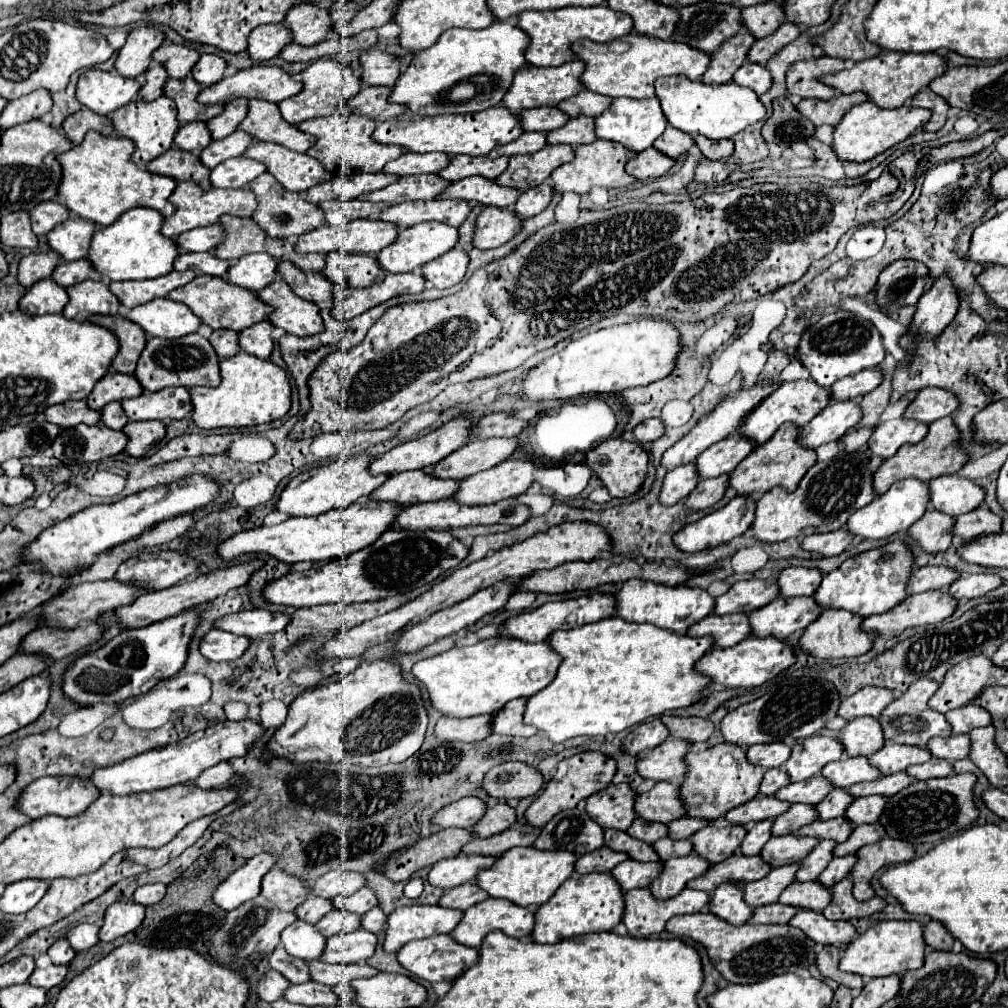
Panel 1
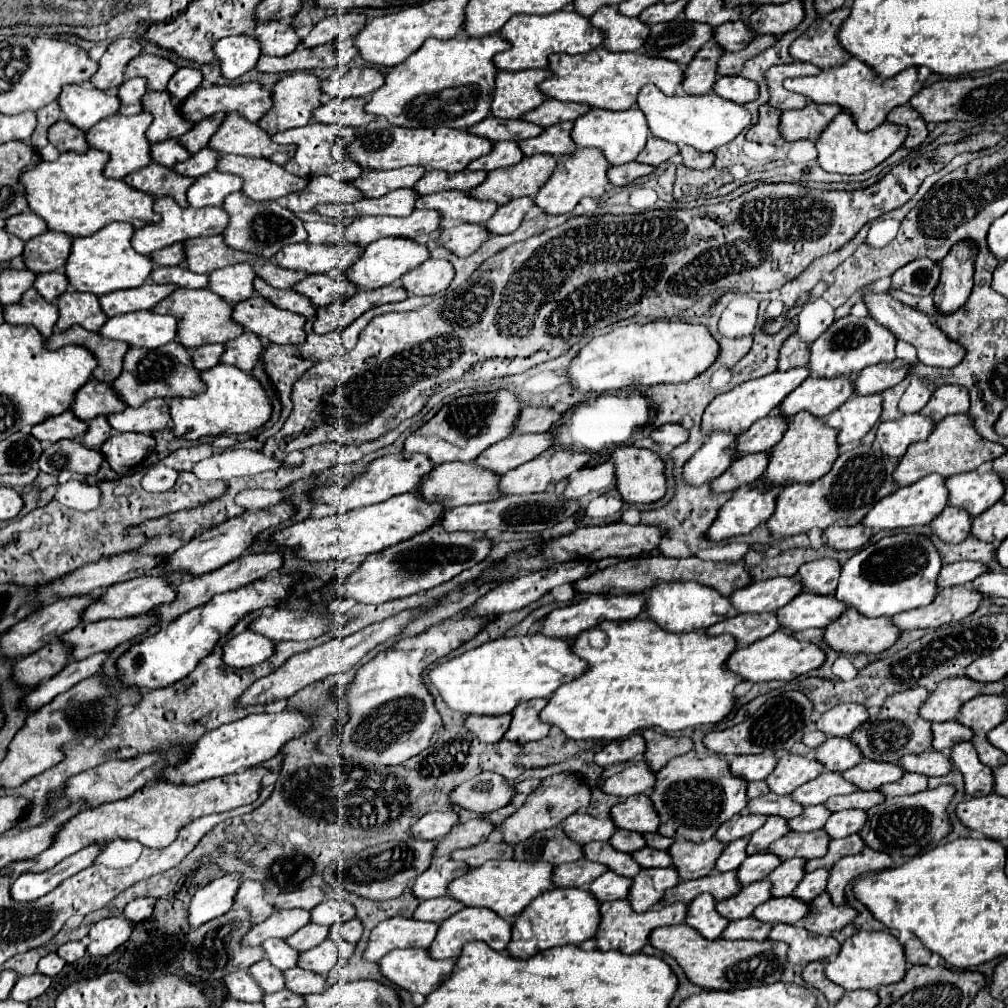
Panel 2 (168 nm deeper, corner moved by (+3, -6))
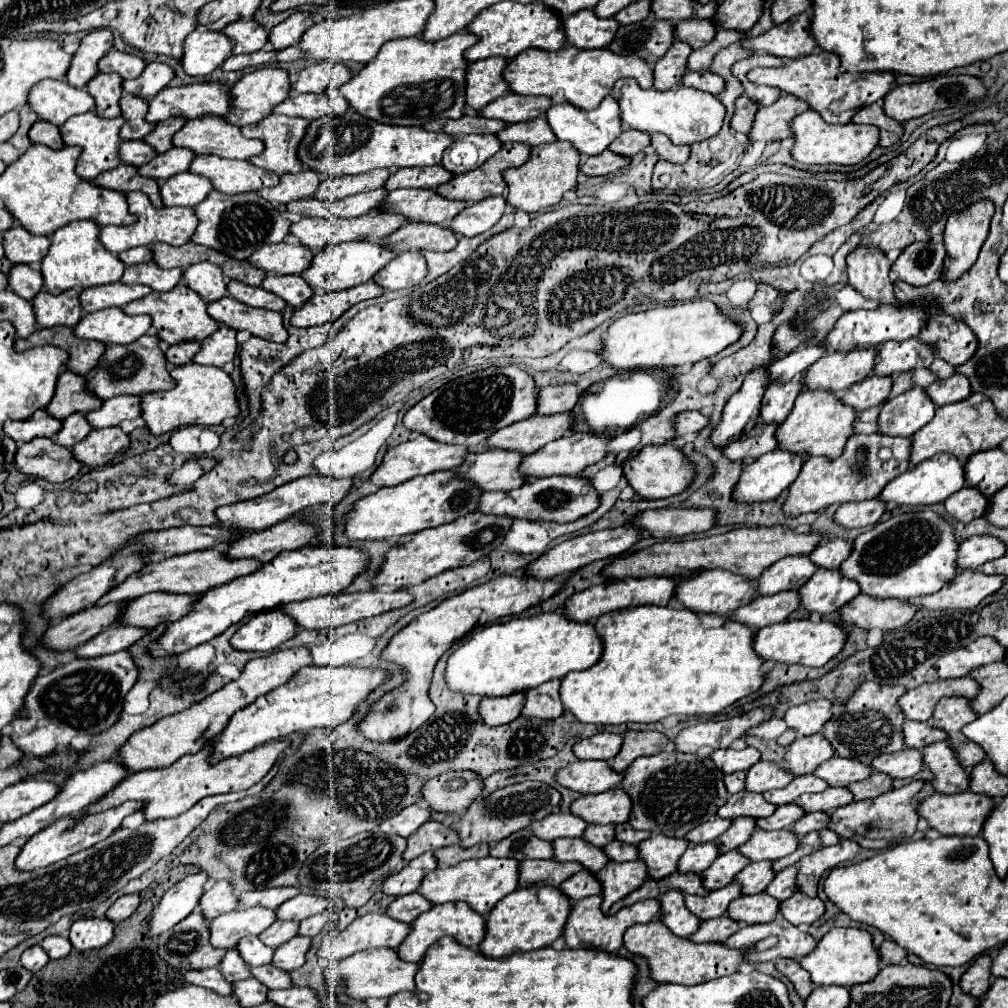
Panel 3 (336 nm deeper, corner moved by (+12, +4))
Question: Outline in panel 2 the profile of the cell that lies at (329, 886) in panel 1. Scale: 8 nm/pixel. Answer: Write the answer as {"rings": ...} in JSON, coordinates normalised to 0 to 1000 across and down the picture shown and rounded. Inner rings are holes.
{"rings":[[[301,881],[301,883],[293,883],[293,885],[283,885],[279,889],[273,891],[273,901],[275,903],[283,903],[283,901],[303,901],[303,903],[311,903],[314,897],[318,897],[324,891],[320,881]]]}

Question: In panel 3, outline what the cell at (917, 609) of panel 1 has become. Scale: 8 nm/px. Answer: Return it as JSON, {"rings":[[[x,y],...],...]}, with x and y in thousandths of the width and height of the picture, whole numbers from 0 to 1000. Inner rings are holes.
{"rings":[[[954,565],[950,567],[948,575],[944,575],[937,585],[917,591],[917,593],[907,593],[903,597],[915,599],[921,605],[938,605],[938,603],[948,603],[948,605],[960,605],[970,601],[978,591],[986,589],[994,579],[998,577],[996,571],[980,571],[972,565]]]}

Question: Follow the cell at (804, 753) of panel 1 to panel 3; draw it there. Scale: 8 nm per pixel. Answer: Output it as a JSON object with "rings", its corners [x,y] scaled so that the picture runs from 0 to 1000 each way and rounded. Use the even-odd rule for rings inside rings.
{"rings":[[[752,756],[740,766],[740,784],[756,788],[760,784],[778,782],[784,774],[786,774],[786,768],[782,768],[772,758],[768,758],[768,756]]]}

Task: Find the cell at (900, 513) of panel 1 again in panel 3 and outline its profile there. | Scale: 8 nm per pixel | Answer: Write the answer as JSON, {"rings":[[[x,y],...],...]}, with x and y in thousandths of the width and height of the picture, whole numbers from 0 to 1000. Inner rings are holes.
{"rings":[[[935,448],[929,450],[923,456],[913,458],[911,462],[903,464],[901,468],[889,472],[885,478],[879,480],[879,484],[873,488],[873,496],[877,498],[887,498],[891,502],[923,502],[923,500],[931,500],[937,498],[938,494],[942,494],[946,488],[950,488],[952,484],[956,484],[958,474],[956,474],[956,458],[952,454],[948,454],[946,450]]]}

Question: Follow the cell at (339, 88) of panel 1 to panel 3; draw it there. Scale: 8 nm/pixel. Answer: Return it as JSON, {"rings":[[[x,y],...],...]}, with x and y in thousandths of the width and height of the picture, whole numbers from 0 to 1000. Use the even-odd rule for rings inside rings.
{"rings":[[[258,67],[242,73],[230,87],[230,105],[222,115],[230,125],[254,123],[268,115],[270,107],[278,103],[288,89],[286,71],[278,67]]]}

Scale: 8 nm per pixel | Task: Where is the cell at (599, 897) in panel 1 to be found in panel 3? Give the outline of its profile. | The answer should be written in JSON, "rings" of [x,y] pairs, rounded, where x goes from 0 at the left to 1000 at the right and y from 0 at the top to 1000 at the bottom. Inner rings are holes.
{"rings":[[[522,879],[498,891],[482,911],[482,929],[476,937],[476,946],[486,950],[506,948],[510,944],[524,944],[546,938],[554,929],[565,907],[565,893],[550,879]]]}

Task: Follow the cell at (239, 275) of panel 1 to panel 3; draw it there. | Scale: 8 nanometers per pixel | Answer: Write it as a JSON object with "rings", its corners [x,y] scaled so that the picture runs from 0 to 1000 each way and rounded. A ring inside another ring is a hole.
{"rings":[[[196,260],[187,264],[181,272],[181,282],[198,292],[202,300],[212,300],[224,294],[224,278],[216,264],[208,260]]]}

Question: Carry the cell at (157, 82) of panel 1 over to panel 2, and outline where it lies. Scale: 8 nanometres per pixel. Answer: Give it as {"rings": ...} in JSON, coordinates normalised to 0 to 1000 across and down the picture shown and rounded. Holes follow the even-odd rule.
{"rings":[[[140,77],[124,79],[124,81],[118,85],[118,93],[116,93],[118,99],[120,99],[118,111],[124,113],[124,115],[142,111],[140,97],[144,95],[144,91],[146,91],[146,81],[144,81],[144,79],[140,79]]]}

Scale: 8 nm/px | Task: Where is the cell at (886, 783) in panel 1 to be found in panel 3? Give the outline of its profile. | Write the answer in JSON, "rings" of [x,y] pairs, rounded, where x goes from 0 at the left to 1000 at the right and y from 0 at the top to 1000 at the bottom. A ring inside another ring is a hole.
{"rings":[[[821,782],[812,788],[796,788],[788,798],[798,802],[800,806],[825,806],[843,796],[845,788],[841,786],[841,782]]]}

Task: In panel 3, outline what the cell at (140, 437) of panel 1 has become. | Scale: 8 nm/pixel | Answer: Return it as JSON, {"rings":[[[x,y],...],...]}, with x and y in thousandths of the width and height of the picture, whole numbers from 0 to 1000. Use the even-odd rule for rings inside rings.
{"rings":[[[99,425],[91,427],[81,438],[77,438],[71,444],[71,452],[89,464],[105,462],[111,454],[103,454],[105,450],[117,450],[125,448],[129,442],[127,431],[123,431],[119,425]]]}

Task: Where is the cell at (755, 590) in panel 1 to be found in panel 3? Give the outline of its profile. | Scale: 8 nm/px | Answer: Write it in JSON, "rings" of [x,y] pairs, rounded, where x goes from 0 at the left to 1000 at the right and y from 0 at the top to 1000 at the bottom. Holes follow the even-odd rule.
{"rings":[[[780,552],[768,558],[752,573],[754,589],[770,589],[776,585],[790,585],[802,577],[802,573],[812,565],[804,552]]]}

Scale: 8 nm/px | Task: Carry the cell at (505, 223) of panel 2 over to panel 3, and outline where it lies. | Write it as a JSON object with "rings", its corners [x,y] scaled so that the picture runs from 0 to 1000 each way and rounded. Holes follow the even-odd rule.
{"rings":[[[488,194],[470,202],[464,202],[452,216],[442,220],[440,224],[450,232],[468,236],[482,228],[486,228],[500,212],[502,198],[500,194]]]}

